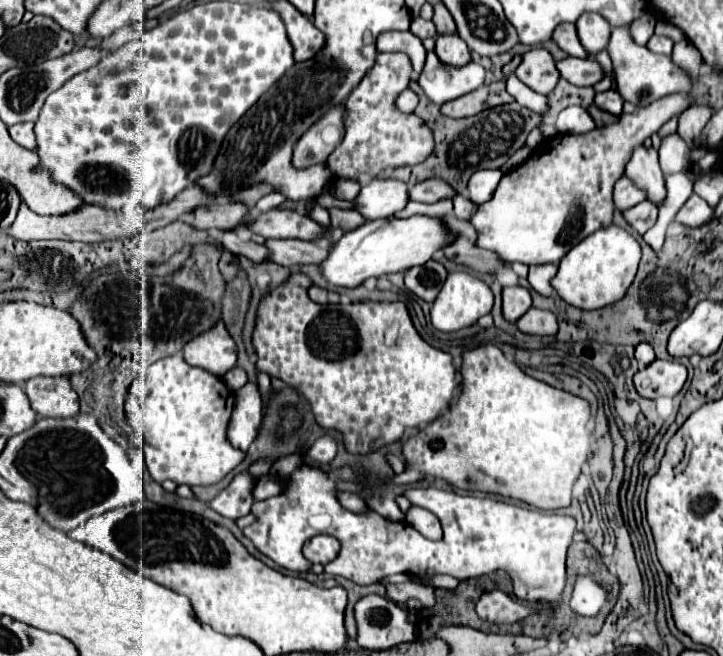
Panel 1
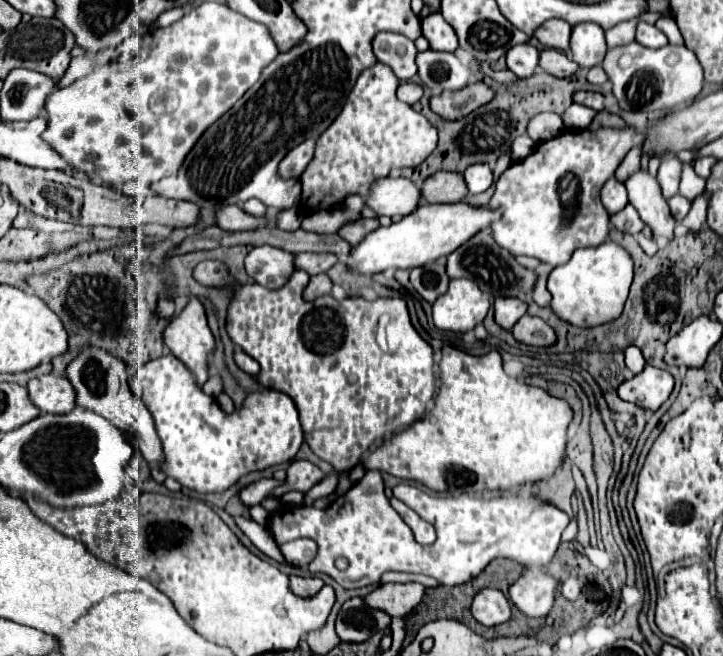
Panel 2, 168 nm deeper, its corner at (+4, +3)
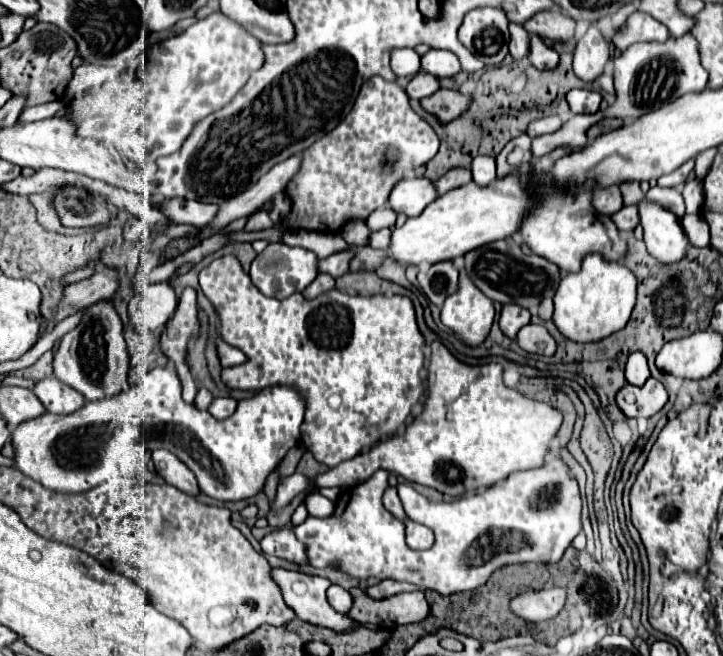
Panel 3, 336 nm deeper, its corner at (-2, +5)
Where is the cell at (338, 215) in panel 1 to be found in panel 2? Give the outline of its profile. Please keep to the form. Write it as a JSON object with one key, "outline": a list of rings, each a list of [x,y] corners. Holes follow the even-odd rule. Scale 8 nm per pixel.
{"outline":[[[361,218],[353,224],[347,224],[345,228],[341,228],[339,236],[345,238],[351,246],[357,246],[369,232],[373,232],[377,226],[379,226],[379,220],[377,218]]]}

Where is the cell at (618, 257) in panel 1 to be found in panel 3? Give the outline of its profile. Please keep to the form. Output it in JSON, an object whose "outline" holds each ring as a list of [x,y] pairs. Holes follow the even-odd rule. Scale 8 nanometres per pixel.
{"outline":[[[585,254],[581,270],[561,278],[555,292],[553,322],[569,340],[595,342],[621,330],[635,306],[637,278],[627,266],[615,260],[605,260],[601,254]]]}

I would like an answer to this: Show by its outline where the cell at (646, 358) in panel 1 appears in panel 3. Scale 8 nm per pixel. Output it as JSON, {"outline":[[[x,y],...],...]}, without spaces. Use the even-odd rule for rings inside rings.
{"outline":[[[633,352],[627,360],[625,366],[625,378],[629,384],[635,386],[643,386],[645,380],[649,378],[649,366],[647,366],[647,358],[641,352]]]}

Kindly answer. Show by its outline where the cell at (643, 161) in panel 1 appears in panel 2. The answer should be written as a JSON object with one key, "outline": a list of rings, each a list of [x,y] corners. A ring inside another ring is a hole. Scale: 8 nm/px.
{"outline":[[[637,172],[625,182],[629,204],[639,212],[639,218],[645,226],[651,228],[653,238],[659,242],[673,240],[675,220],[669,212],[665,198],[661,196],[661,188],[657,188],[657,180],[649,172]]]}

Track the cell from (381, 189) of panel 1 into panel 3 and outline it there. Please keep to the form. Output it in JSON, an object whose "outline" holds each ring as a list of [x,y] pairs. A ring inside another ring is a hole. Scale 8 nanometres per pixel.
{"outline":[[[403,178],[399,186],[391,190],[389,206],[399,214],[419,216],[427,204],[437,198],[435,186],[427,178]]]}

